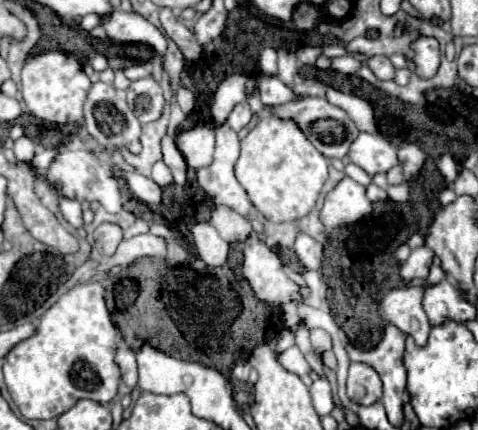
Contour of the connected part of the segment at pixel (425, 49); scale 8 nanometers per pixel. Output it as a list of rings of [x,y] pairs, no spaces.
[[[416,36],[410,42],[410,60],[414,62],[414,74],[420,78],[436,76],[440,68],[440,44],[430,36]]]

